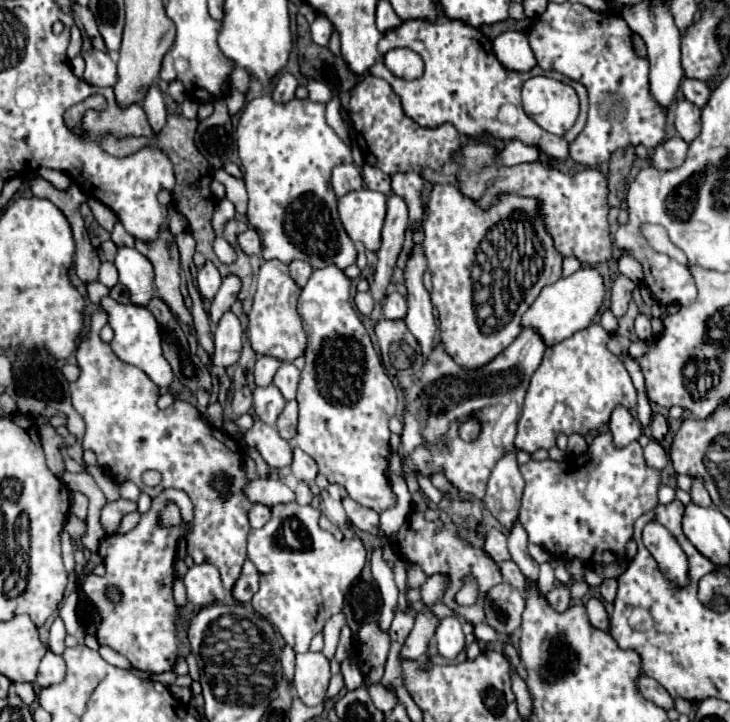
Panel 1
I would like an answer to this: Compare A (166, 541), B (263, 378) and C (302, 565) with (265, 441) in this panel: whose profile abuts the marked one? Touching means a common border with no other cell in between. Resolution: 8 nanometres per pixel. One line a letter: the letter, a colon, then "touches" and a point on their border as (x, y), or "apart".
A: apart
B: apart
C: apart

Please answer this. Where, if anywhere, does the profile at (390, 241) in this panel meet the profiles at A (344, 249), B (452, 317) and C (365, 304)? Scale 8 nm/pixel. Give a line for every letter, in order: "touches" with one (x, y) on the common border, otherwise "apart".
A: apart
B: touches (406, 204)
C: touches (374, 302)

